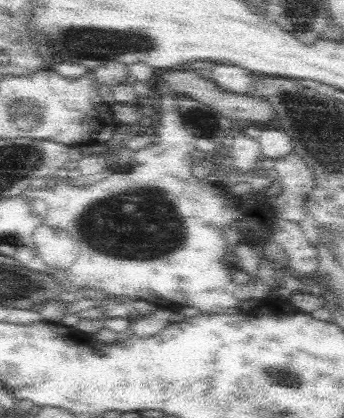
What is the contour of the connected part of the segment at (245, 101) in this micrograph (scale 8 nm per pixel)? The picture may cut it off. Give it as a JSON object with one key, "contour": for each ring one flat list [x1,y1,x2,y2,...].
{"contour":[[166,70,158,72,156,81,176,94,187,94,193,100,202,102,209,110,217,111,220,115,228,118,231,122,246,120,250,122,268,123,275,118,274,108,266,102,266,99,257,97,255,94,234,94,230,90,221,89,211,80,209,75,204,75,194,70]]}

